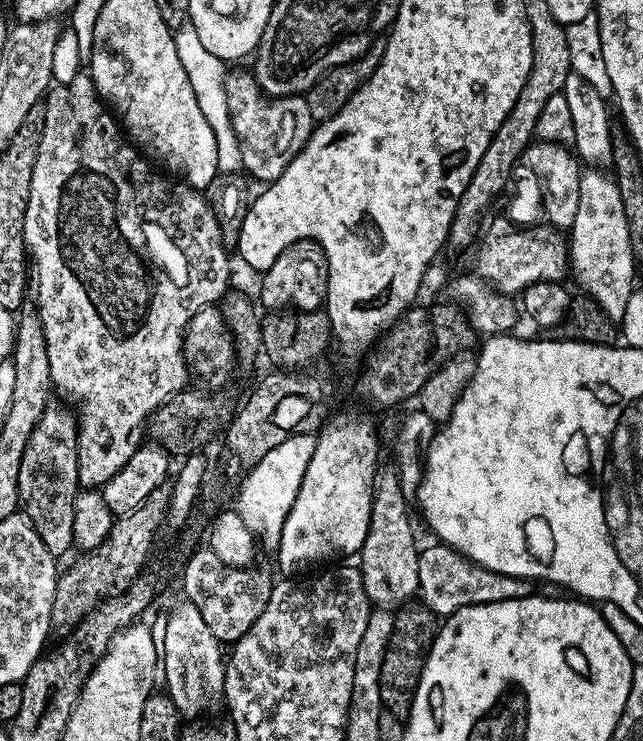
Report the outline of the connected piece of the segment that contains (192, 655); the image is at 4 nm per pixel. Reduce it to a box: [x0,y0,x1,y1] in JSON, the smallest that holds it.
[160,600,226,719]

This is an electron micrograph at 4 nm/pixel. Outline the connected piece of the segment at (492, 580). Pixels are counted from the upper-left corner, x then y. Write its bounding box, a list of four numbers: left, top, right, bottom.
[418,542,532,618]

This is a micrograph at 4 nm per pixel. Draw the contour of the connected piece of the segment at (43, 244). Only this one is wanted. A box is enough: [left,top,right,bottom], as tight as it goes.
[24,74,232,490]

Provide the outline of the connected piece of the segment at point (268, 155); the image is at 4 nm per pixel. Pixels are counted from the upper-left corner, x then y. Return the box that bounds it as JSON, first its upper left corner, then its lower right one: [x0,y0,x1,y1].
[224,71,314,180]

